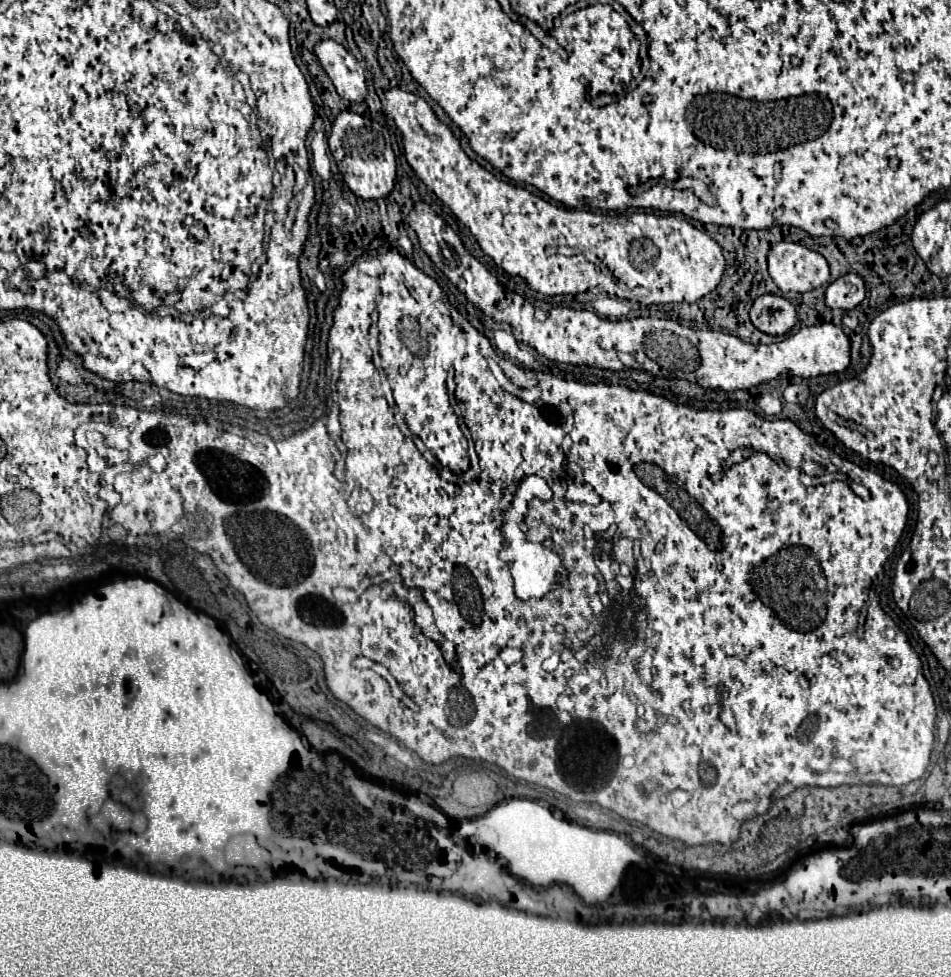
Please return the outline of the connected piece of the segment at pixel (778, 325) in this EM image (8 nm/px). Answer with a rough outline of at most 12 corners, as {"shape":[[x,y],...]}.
{"shape":[[762,295],[750,321],[768,335],[796,325],[794,305],[778,295]]}

